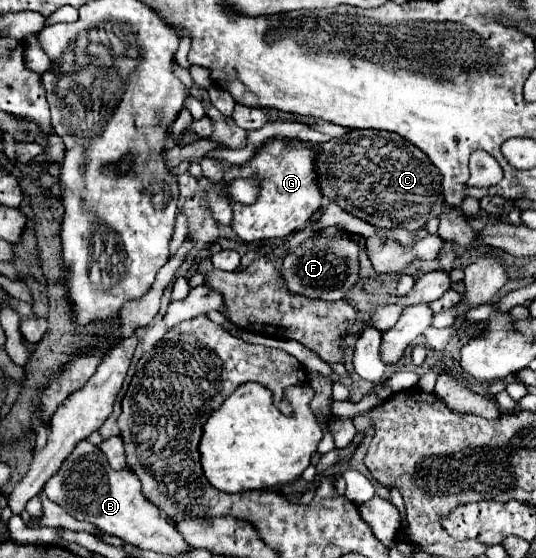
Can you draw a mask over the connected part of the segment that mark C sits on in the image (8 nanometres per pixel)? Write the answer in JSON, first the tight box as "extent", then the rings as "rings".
{"extent":[318,129,444,235],"rings":[[[354,129],[346,137],[330,139],[328,143],[320,145],[322,151],[318,155],[318,179],[326,199],[338,203],[344,211],[352,213],[354,217],[380,227],[380,229],[406,229],[414,235],[414,231],[422,229],[444,205],[442,193],[442,177],[438,169],[426,159],[426,155],[414,147],[410,141],[402,139],[400,135],[388,131],[374,131],[374,129]]]}

